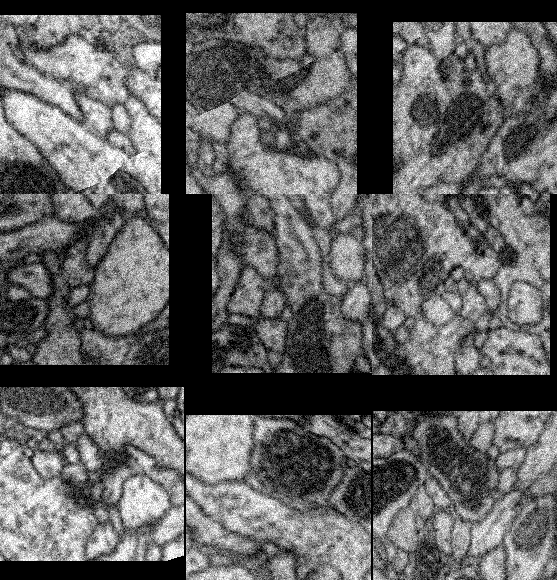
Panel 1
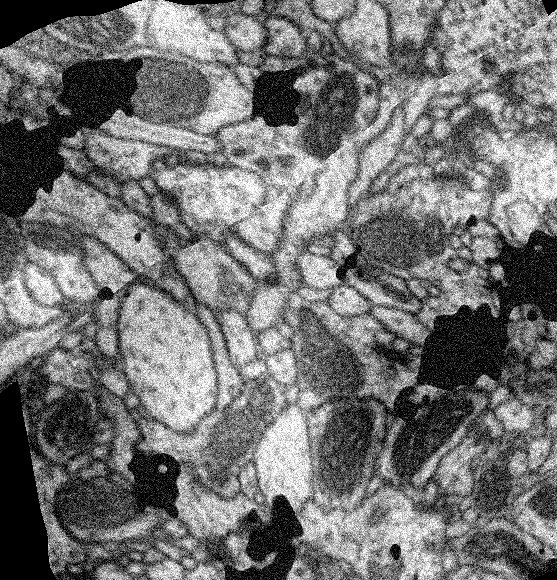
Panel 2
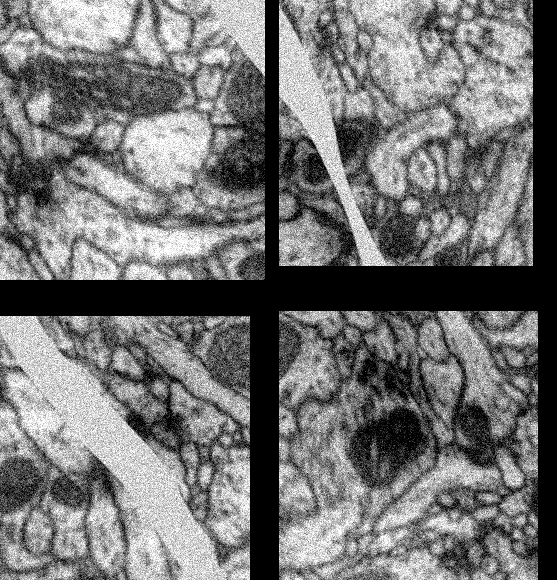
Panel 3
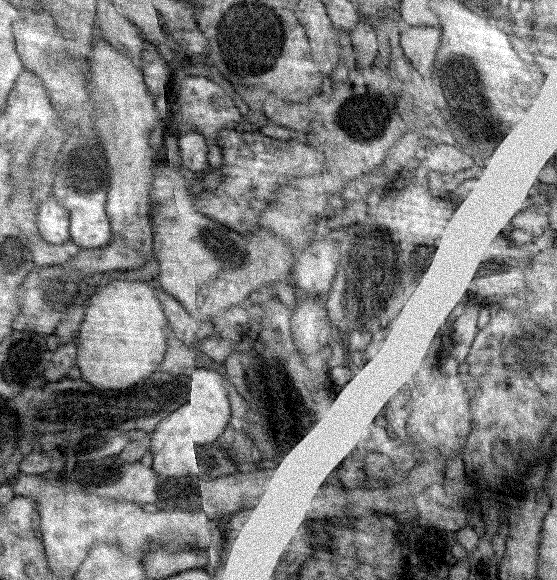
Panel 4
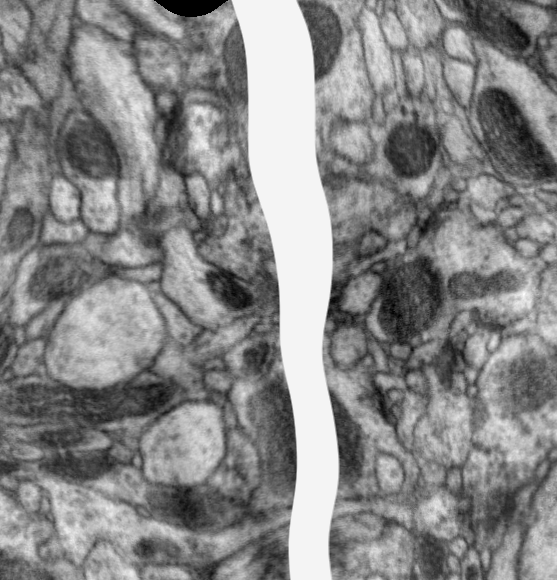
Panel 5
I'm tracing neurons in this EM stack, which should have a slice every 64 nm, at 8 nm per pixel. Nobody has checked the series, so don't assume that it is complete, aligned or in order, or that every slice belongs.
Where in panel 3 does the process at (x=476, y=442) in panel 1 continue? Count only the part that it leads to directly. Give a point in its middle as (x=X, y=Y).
(x=388, y=168)

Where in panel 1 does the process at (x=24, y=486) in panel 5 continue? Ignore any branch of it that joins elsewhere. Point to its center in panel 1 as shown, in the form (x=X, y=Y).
(x=49, y=464)

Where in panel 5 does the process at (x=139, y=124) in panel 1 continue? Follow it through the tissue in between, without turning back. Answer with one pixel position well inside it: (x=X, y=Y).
(x=189, y=148)

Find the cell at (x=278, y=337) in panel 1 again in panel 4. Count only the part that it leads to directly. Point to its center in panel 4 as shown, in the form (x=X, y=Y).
(x=217, y=349)

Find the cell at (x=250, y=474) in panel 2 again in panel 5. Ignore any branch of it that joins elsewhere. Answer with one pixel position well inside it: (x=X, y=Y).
(x=119, y=452)

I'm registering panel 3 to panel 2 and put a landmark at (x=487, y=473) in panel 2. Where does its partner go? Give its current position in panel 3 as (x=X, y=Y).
(x=395, y=221)

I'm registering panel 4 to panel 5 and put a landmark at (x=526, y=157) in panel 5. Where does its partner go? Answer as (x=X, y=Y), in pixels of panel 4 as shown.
(x=486, y=127)

